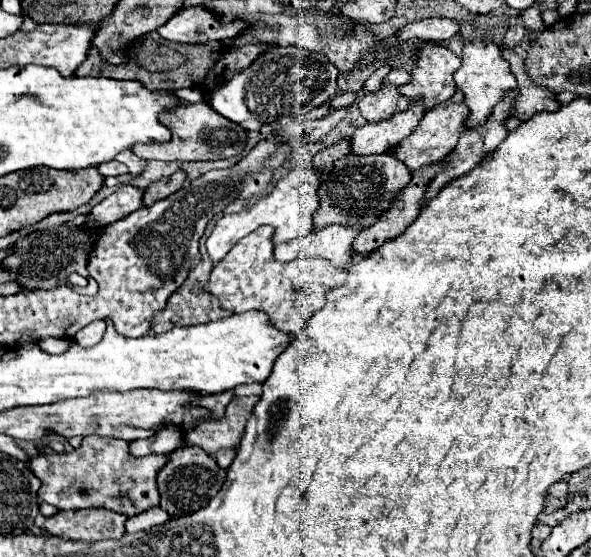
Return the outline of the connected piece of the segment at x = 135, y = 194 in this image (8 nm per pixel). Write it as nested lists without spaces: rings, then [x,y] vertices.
[[[119,186],[117,192],[107,196],[87,214],[85,226],[89,226],[89,230],[93,230],[93,222],[101,222],[101,226],[109,226],[109,224],[129,216],[131,212],[141,208],[141,196],[143,196],[143,192],[139,188]]]

